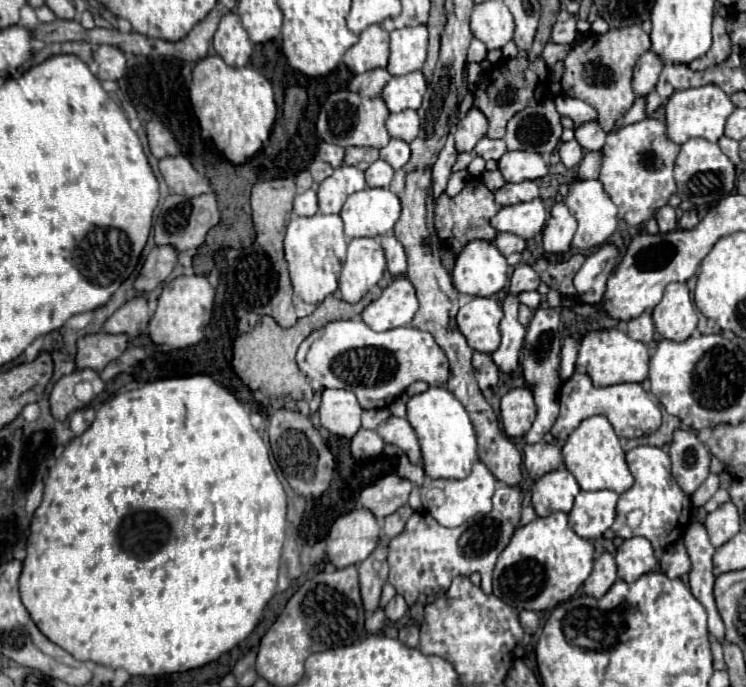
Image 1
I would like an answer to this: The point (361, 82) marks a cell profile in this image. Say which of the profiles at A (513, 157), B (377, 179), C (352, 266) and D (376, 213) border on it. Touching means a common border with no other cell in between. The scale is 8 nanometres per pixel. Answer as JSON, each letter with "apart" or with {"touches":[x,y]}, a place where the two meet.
{"A":"apart","B":"apart","C":"apart","D":"apart"}

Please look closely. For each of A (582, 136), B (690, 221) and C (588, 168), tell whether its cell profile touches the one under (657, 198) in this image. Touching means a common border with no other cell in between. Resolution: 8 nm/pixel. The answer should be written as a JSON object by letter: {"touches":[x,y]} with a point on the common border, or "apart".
{"A":{"touches":[604,141]},"B":"apart","C":{"touches":[600,164]}}

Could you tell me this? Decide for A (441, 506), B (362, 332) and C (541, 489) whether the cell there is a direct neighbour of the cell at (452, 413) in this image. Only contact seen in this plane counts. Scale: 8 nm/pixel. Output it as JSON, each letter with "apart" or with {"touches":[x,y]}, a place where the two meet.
{"A":{"touches":[456,478]},"B":{"touches":[437,386]},"C":"apart"}

